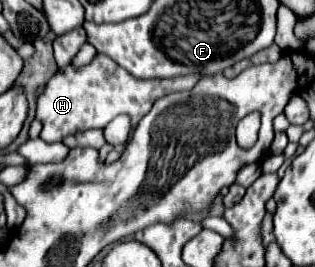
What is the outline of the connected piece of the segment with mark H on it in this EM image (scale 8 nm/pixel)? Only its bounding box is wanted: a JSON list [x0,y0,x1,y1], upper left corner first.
[35,55,201,143]

